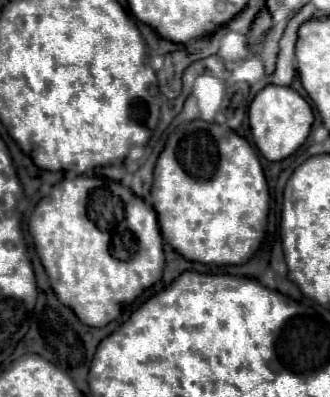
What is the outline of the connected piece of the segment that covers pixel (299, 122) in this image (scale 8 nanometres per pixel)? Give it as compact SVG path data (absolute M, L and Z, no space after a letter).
M266 85L262 91L256 93L248 107L248 119L250 119L250 131L252 139L258 147L258 151L268 159L268 161L282 161L288 155L292 155L306 139L314 121L312 107L308 101L296 93L290 87L280 87L280 85Z

